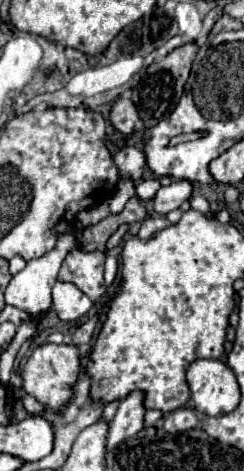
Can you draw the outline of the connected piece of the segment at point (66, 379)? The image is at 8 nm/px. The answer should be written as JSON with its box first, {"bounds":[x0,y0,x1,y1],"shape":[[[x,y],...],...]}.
{"bounds":[22,344,80,412],"shape":[[[42,344],[32,352],[22,370],[24,390],[30,396],[34,396],[40,404],[44,404],[48,410],[58,412],[64,410],[72,400],[78,372],[80,372],[80,356],[74,344]]]}

